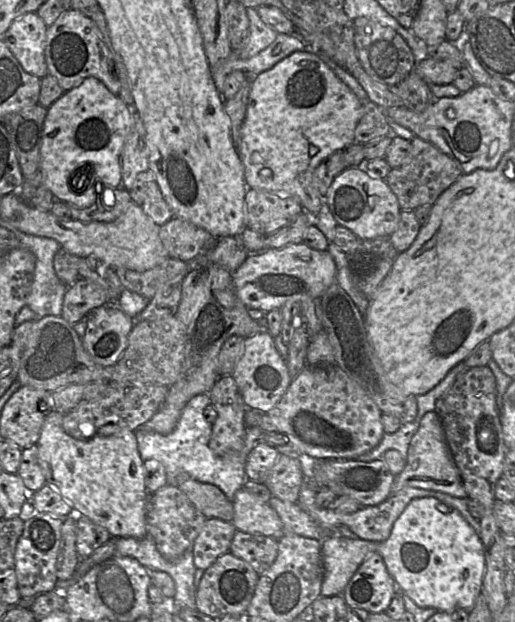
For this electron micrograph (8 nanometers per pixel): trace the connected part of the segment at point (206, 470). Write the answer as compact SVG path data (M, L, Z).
M208 393L192 397L182 410L176 428L169 434L163 435L154 431L136 430L137 447L143 461L155 459L164 466L167 484L178 486L177 476L188 474L196 481L218 487L232 501L236 491L244 488L248 479L244 469L246 458L258 441L262 441L262 429L245 425L243 448L237 452L227 452L223 456L217 456L209 448L212 424L207 422L204 417L204 409L208 404L210 404Z

